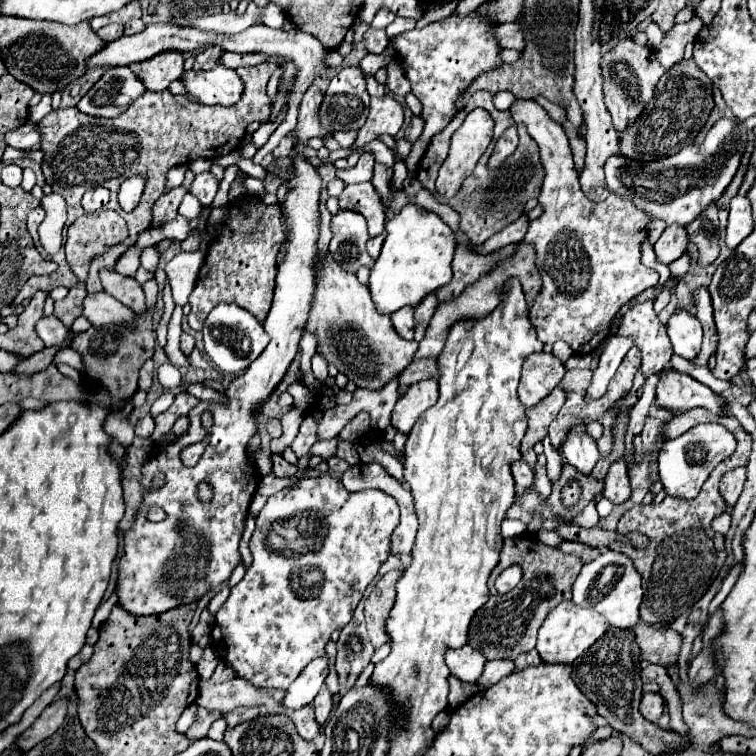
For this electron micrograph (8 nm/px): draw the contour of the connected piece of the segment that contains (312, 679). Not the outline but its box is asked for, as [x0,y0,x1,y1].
[281,655,329,709]

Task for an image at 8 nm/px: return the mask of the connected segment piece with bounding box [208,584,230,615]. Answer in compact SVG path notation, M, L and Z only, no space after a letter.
M224 584L221 590L210 600L208 609L213 615L215 615L215 613L223 605L229 594L230 587L228 586L228 584Z

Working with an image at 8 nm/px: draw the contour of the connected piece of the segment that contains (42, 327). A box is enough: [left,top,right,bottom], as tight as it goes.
[35,315,69,347]

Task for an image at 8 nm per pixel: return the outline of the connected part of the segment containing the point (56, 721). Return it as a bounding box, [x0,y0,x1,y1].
[15,699,67,753]

